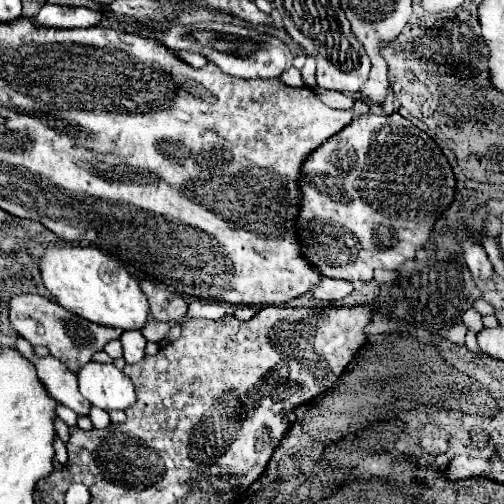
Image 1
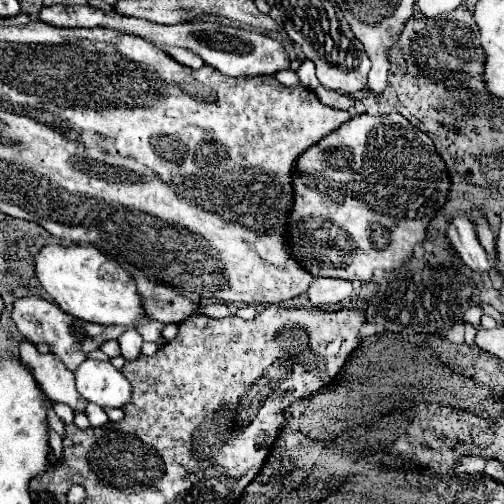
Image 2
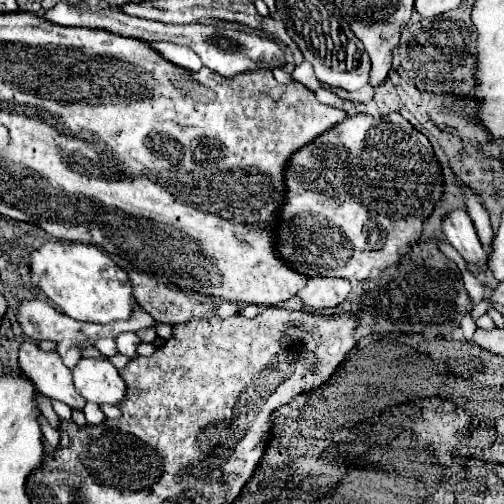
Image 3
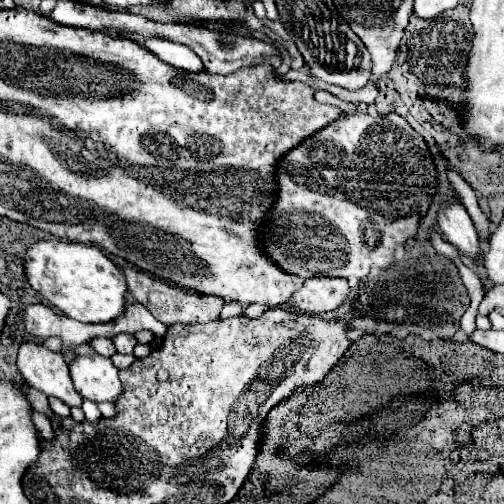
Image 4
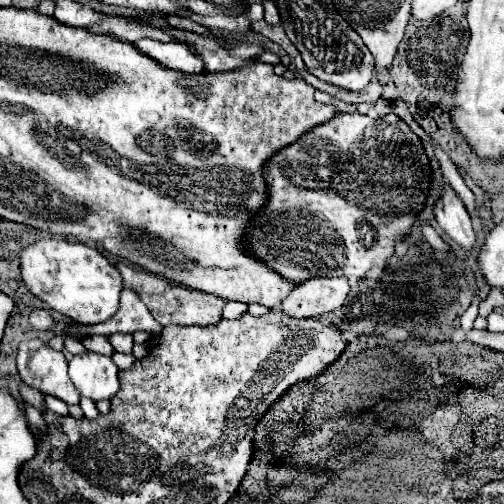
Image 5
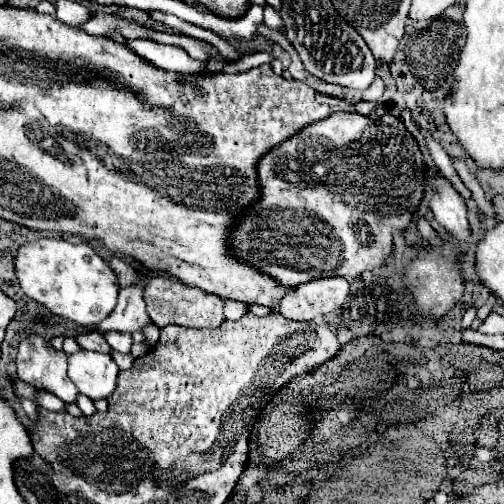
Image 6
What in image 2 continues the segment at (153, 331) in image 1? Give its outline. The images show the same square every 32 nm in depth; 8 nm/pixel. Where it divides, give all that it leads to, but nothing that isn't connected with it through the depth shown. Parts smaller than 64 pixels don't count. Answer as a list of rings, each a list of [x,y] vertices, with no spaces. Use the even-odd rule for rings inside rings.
[[[148,322],[140,328],[140,336],[146,340],[146,342],[158,342],[162,338],[162,324],[160,322]]]

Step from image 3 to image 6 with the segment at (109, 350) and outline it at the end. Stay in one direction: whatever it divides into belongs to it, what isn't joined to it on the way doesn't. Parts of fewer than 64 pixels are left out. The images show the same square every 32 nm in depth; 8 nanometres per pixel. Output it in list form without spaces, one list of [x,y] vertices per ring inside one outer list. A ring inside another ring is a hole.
[[[84,330],[84,332],[80,332],[78,336],[76,336],[76,342],[80,344],[80,348],[84,348],[84,350],[98,350],[98,352],[110,352],[110,346],[108,346],[108,342],[102,338],[102,334],[100,332],[96,332],[96,330]]]

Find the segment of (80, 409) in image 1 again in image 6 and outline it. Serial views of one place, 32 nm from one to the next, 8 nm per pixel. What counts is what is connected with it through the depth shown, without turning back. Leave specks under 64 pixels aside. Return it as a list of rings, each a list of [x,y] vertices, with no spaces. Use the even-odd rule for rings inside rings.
[[[32,334],[20,342],[16,368],[18,376],[34,388],[44,388],[64,402],[76,402],[78,388],[66,374],[66,354],[54,350],[42,336]]]

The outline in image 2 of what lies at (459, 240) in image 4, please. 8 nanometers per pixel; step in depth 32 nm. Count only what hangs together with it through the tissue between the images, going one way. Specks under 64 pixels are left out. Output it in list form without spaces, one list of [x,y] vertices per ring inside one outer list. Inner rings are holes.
[[[454,214],[454,218],[448,222],[446,236],[460,254],[460,258],[478,274],[488,274],[492,270],[492,264],[488,260],[486,250],[480,246],[476,238],[474,224],[464,214]]]

